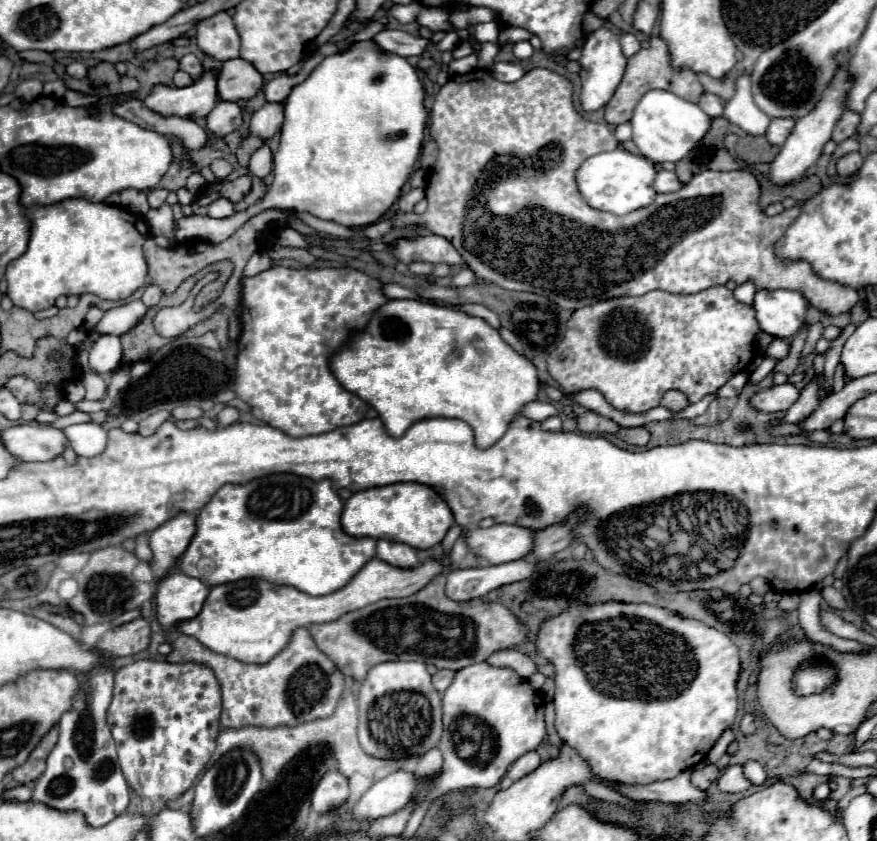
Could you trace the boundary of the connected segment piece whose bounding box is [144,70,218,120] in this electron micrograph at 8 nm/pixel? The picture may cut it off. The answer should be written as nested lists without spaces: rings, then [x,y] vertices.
[[[208,70],[188,88],[154,86],[150,96],[144,100],[144,106],[148,106],[148,110],[156,110],[156,114],[176,114],[180,118],[194,120],[208,116],[216,102],[216,74]]]

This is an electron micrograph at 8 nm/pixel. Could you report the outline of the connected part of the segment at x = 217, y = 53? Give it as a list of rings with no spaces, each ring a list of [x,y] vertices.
[[[218,12],[196,24],[196,44],[198,48],[220,62],[238,58],[240,36],[228,12]]]

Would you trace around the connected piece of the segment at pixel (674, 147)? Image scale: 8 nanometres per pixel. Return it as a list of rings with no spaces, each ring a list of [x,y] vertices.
[[[650,90],[636,104],[630,118],[632,142],[636,144],[640,154],[652,162],[678,162],[702,140],[702,136],[710,128],[710,122],[710,116],[704,114],[698,104],[682,100],[668,90]]]

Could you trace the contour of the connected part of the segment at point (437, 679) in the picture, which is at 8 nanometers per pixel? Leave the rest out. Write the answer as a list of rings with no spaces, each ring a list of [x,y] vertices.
[[[438,670],[434,676],[432,676],[432,684],[434,684],[434,688],[438,690],[438,692],[444,692],[450,684],[452,684],[452,680],[454,680],[454,670]]]

